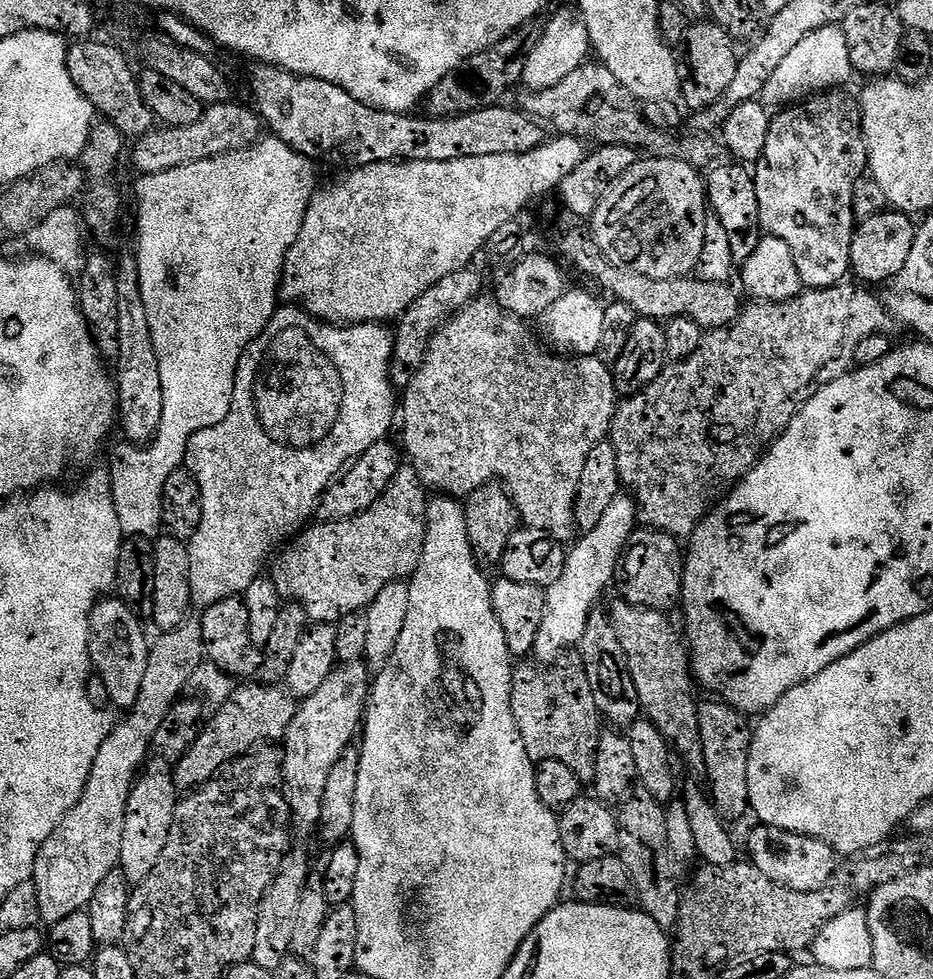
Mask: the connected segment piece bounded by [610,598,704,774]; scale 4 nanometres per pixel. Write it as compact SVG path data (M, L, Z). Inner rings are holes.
M616 598L610 607L610 615L614 634L618 634L618 642L622 642L634 690L638 690L643 715L664 735L664 739L678 753L679 759L681 756L697 774L703 773L698 699L692 693L694 677L690 652L681 633L680 636L676 633L675 626L667 620L664 612L627 604L623 598Z

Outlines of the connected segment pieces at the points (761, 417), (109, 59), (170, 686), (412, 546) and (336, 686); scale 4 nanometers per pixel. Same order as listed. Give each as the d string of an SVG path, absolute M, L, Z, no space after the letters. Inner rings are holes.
M845 282L835 284L833 288L813 288L801 291L800 295L794 299L781 304L749 303L749 308L747 305L733 324L728 325L726 328L709 331L703 337L694 354L690 354L685 360L669 363L658 378L651 380L640 392L635 392L633 396L627 397L617 407L616 417L612 419L610 442L618 454L620 483L631 493L638 505L639 523L657 532L668 532L671 536L677 538L691 537L696 530L696 525L728 495L731 489L739 484L741 478L755 466L767 448L783 434L788 423L794 418L794 414L800 411L800 407L811 396L818 394L818 390L822 390L822 386L826 386L830 382L842 378L846 373L853 371L856 364L854 350L858 350L858 345L865 338L870 338L870 334L892 336L895 333L894 330L897 331L898 325L892 319L888 309L884 307L883 299L879 295L876 297L872 292L875 291L869 290L859 283Z
M96 38L73 43L68 50L70 78L107 123L118 126L125 138L139 138L153 131L157 118L142 98L140 81L137 73L132 73L131 62L112 44L99 44Z
M185 622L175 632L163 633L159 638L161 640L157 644L155 641L148 649L148 665L146 674L142 674L142 690L138 694L138 700L125 715L128 717L121 724L119 721L106 738L106 742L102 742L102 750L98 750L98 758L94 758L82 798L67 812L62 822L58 822L54 834L46 838L42 850L38 850L36 855L31 883L35 884L38 890L40 918L45 925L57 924L62 922L62 918L87 909L90 898L94 898L94 890L98 890L99 884L102 883L102 878L117 871L122 854L122 830L126 806L132 793L132 786L141 775L140 767L143 766L144 759L150 756L152 739L154 734L158 734L158 726L162 726L166 714L170 714L176 701L185 695L184 687L186 690L191 685L192 675L206 660L199 623Z
M402 466L394 474L390 486L378 498L378 502L374 502L374 506L370 506L362 514L349 520L316 522L305 527L275 557L277 560L276 565L275 560L271 565L272 572L270 568L270 579L274 586L278 586L281 601L301 604L312 622L339 622L343 616L363 613L374 602L374 598L378 598L378 594L386 590L386 586L399 580L407 581L416 573L426 538L429 499L429 489L424 487L416 471L410 466Z
M337 663L336 669L332 671L330 678L326 678L326 682L322 682L321 688L305 700L299 701L294 714L294 728L330 730L330 742L346 742L346 738L355 741L366 715L369 691L370 669L367 663Z

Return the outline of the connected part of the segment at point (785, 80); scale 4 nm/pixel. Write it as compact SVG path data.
M843 27L814 30L814 34L806 34L806 38L802 38L802 42L798 42L793 52L780 63L778 70L774 70L758 99L769 110L783 110L817 94L839 89L847 85L844 83L851 76L854 76L854 69L850 62L850 46L846 46Z

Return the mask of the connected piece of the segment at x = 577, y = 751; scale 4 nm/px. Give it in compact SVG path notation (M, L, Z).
M579 651L565 652L563 656L552 661L550 666L524 663L528 662L517 663L512 674L512 713L522 742L526 746L526 754L530 754L534 762L566 762L566 766L574 770L581 785L591 785L595 778L595 754L602 733L602 717L594 702L594 690L590 690L590 678L586 678L586 670Z

